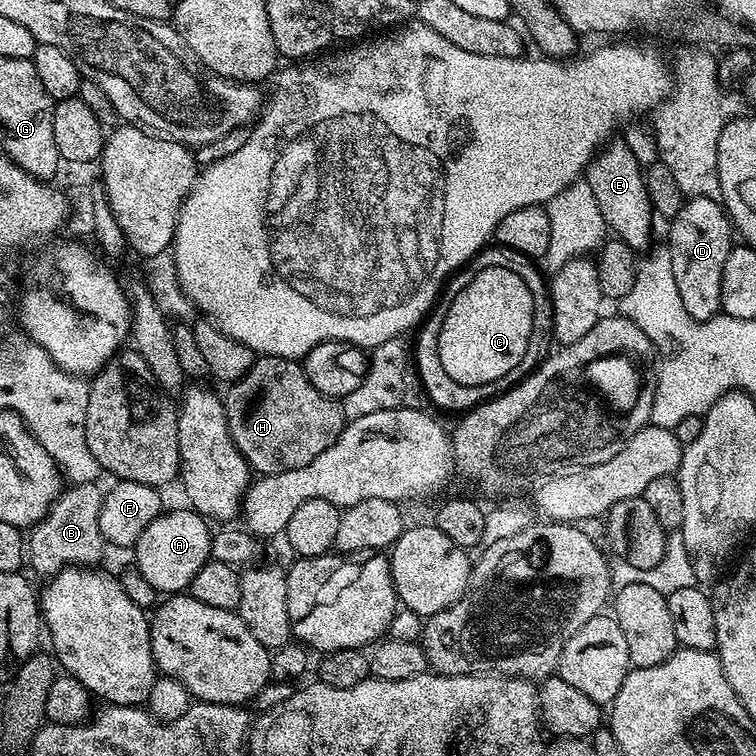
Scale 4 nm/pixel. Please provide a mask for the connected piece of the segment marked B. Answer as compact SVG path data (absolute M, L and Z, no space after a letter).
M91 480L85 484L72 484L65 489L53 504L47 516L31 529L26 540L26 556L30 568L41 572L44 578L51 578L61 568L69 566L96 566L101 562L106 541L98 526L98 514L106 491L103 483Z

